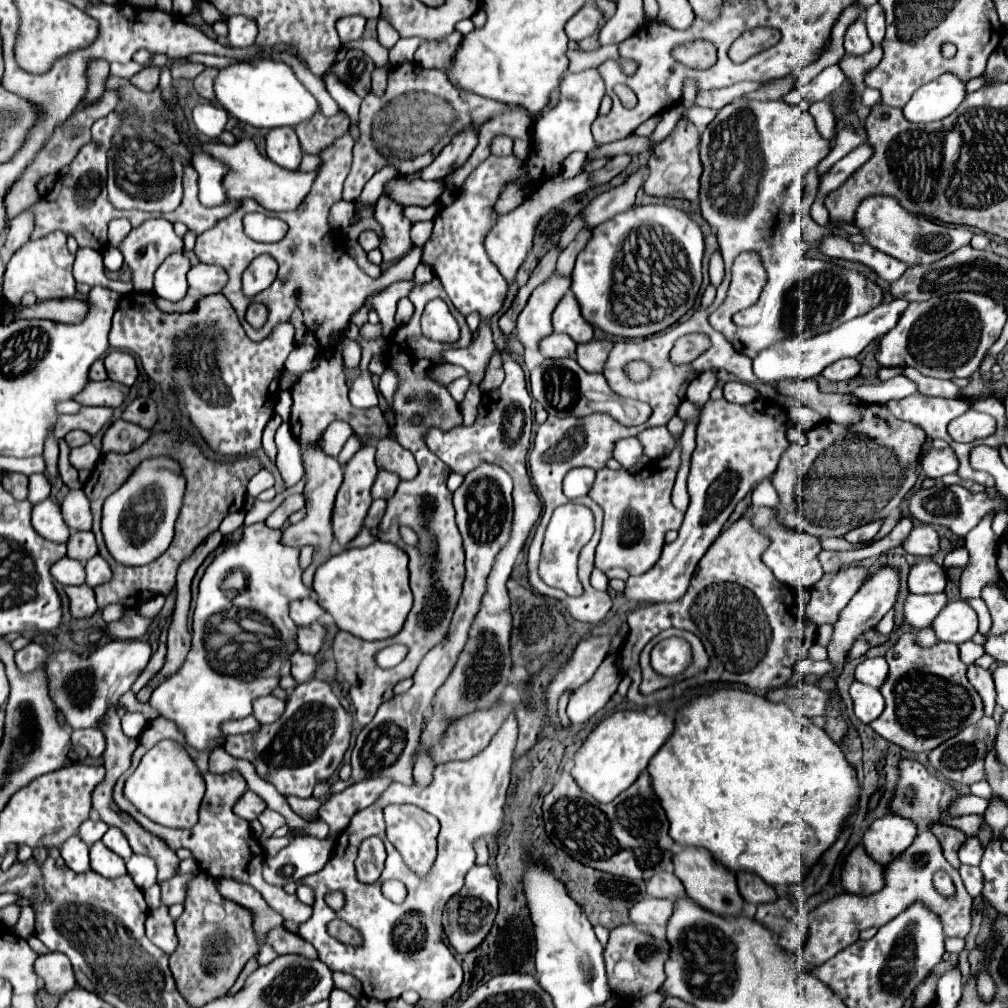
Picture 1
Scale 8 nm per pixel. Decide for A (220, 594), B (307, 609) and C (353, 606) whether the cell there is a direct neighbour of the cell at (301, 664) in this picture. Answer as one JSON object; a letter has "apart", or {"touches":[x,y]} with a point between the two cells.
{"A":{"touches":[290,661]},"B":"apart","C":"apart"}

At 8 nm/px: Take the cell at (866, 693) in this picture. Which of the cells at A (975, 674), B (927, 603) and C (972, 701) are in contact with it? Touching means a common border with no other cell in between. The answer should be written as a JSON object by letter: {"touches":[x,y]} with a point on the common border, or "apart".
{"A":"apart","B":"apart","C":{"touches":[884,706]}}

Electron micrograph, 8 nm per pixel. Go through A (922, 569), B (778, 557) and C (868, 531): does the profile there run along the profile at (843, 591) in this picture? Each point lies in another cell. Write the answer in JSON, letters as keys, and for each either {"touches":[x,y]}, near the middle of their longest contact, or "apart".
{"A":"apart","B":{"touches":[818,579]},"C":"apart"}

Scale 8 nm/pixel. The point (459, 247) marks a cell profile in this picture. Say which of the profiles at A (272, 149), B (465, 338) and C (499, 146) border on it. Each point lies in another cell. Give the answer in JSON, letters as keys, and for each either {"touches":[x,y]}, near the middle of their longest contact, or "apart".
{"A":"apart","B":{"touches":[465,347]},"C":{"touches":[501,155]}}

